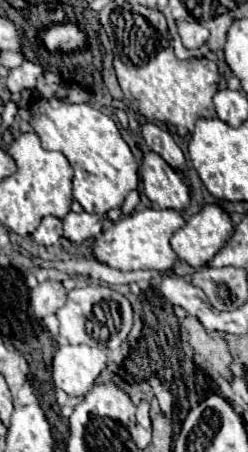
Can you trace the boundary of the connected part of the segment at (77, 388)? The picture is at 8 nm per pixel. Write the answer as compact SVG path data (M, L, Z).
M61 344L53 356L51 376L55 388L65 390L69 396L85 396L105 368L105 360L105 352L99 348Z

